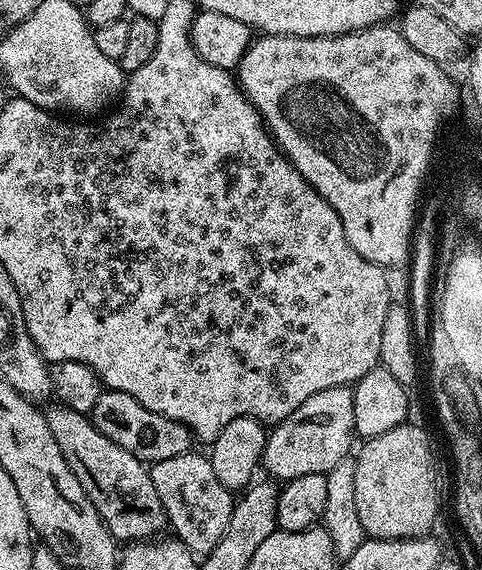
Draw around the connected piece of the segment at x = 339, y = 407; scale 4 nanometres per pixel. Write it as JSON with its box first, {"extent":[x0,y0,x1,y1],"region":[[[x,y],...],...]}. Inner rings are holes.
{"extent":[262,387,355,481],"region":[[[351,387],[321,389],[321,393],[313,393],[313,397],[301,401],[301,405],[293,409],[289,417],[274,424],[263,450],[262,470],[267,470],[272,480],[286,481],[305,477],[309,473],[326,475],[342,459],[348,458],[347,450],[355,435],[351,393]]]}

